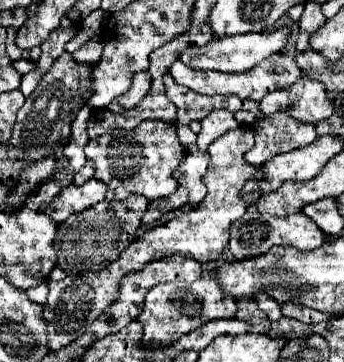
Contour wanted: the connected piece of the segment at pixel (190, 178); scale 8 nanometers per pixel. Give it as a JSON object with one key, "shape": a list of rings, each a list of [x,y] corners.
{"shape":[[[195,151],[183,159],[179,169],[173,173],[173,177],[179,181],[179,185],[187,187],[189,191],[189,203],[195,207],[203,201],[207,187],[203,185],[201,177],[207,171],[209,165],[209,153],[207,151]]]}

